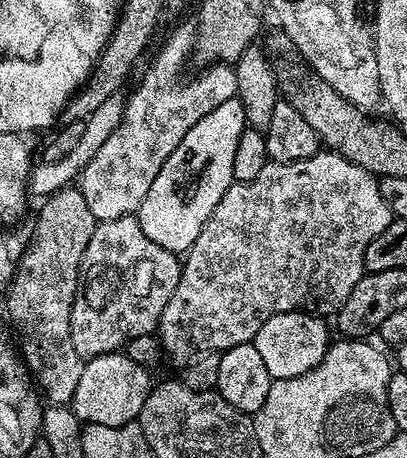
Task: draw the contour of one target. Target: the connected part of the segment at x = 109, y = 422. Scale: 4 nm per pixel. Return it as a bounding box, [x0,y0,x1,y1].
[70,351,154,427]

